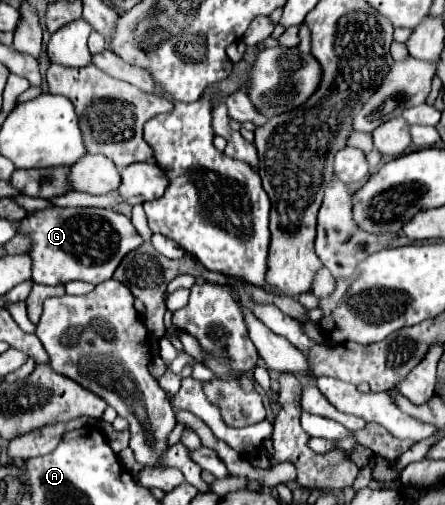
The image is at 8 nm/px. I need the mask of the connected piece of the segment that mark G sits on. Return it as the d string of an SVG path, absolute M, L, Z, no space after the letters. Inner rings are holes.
M46 207L26 215L18 233L30 237L32 279L42 285L64 285L68 281L102 283L112 277L122 257L144 243L130 217L98 207Z

